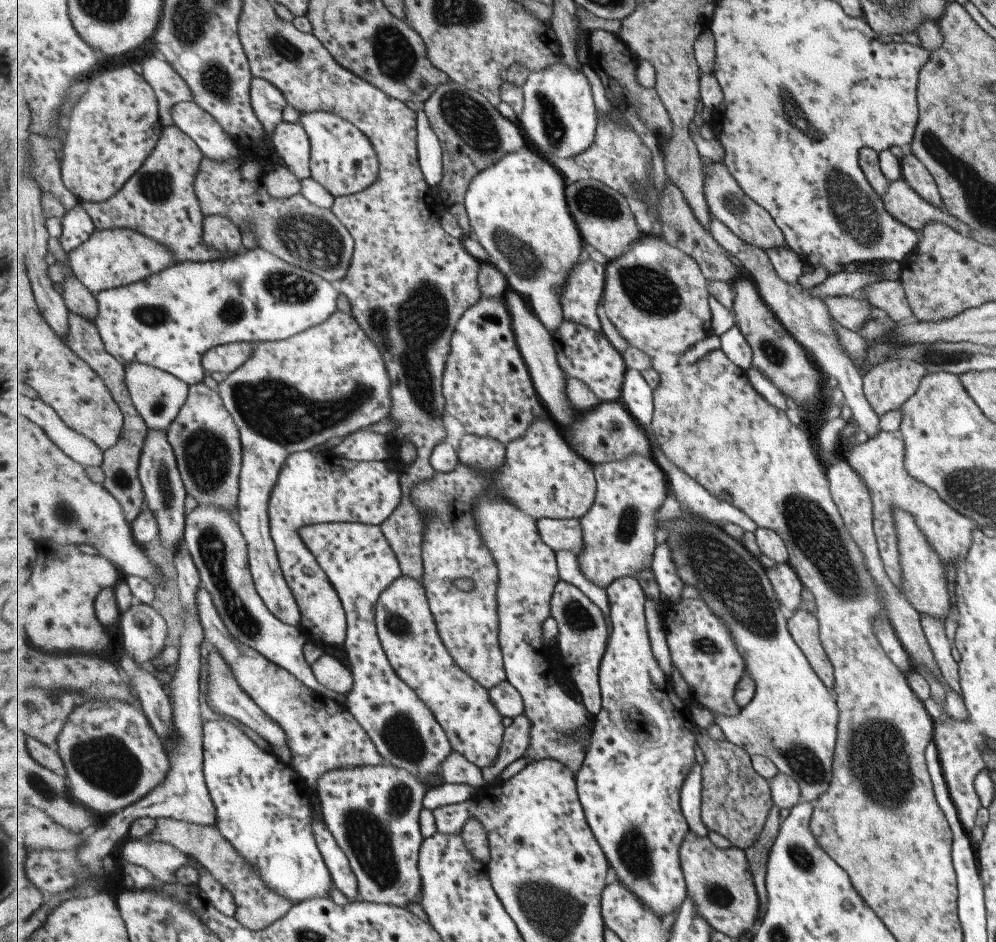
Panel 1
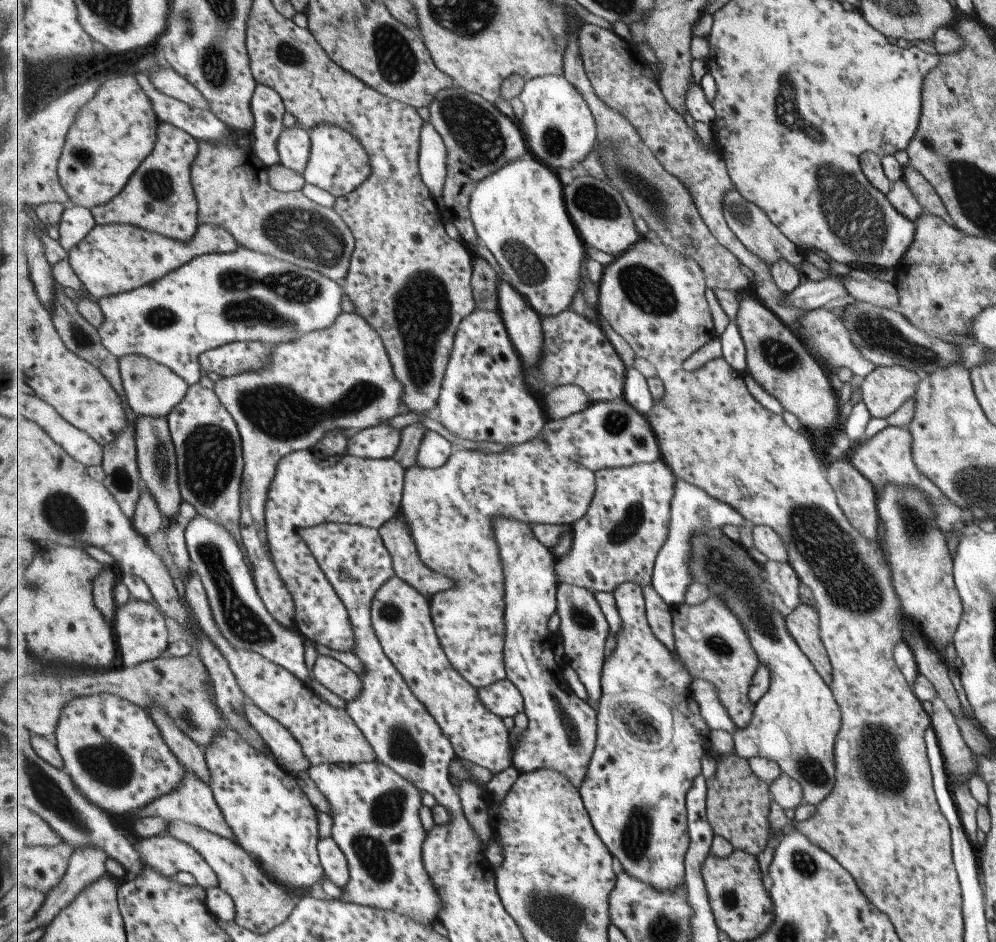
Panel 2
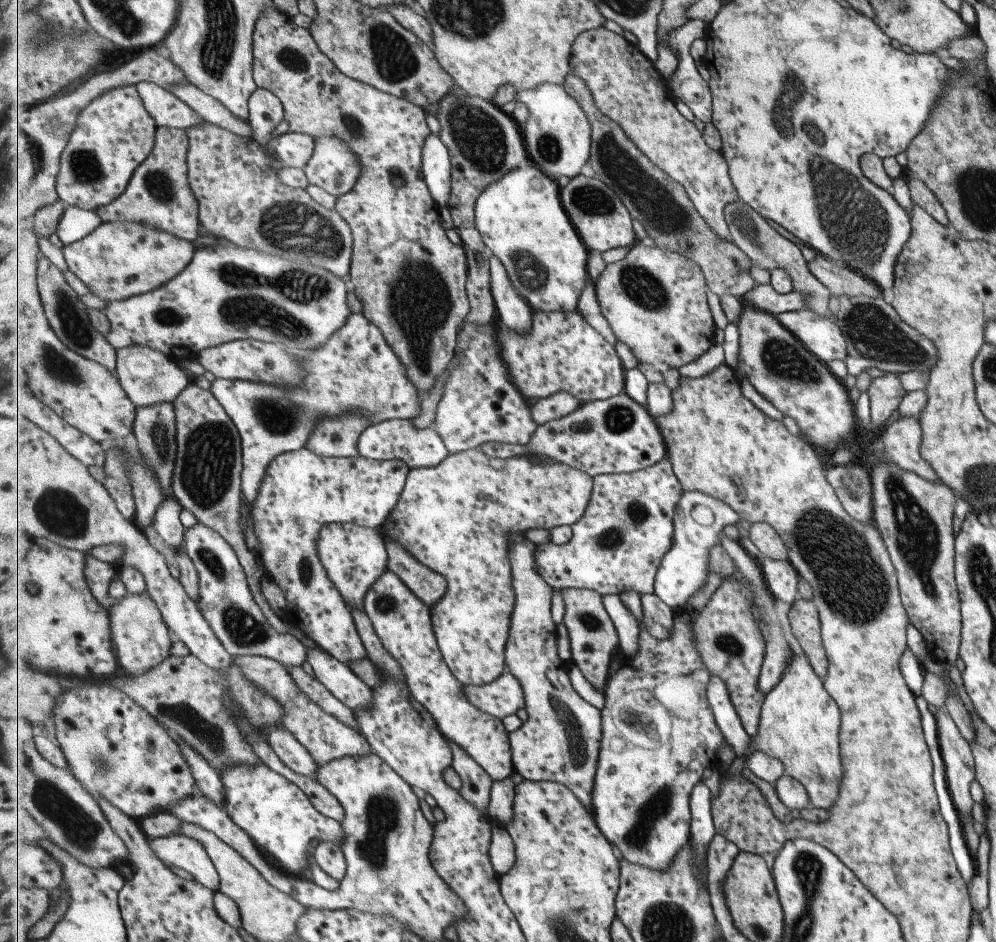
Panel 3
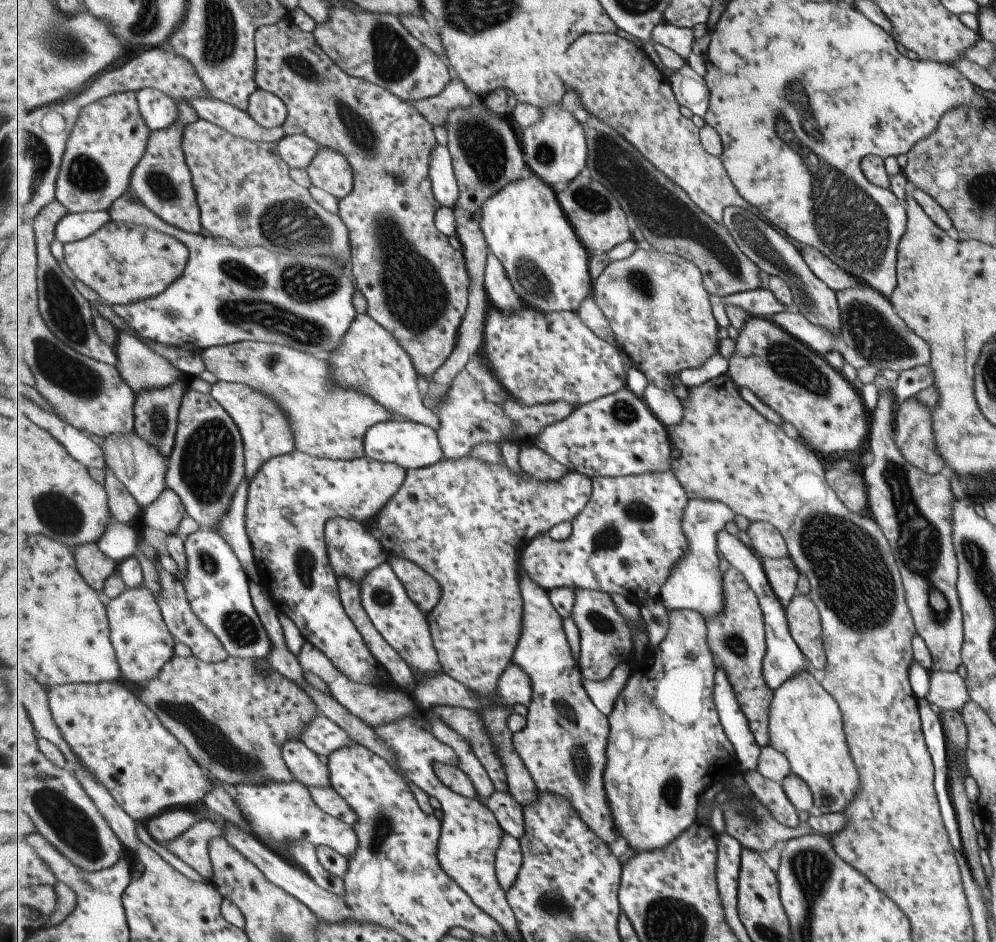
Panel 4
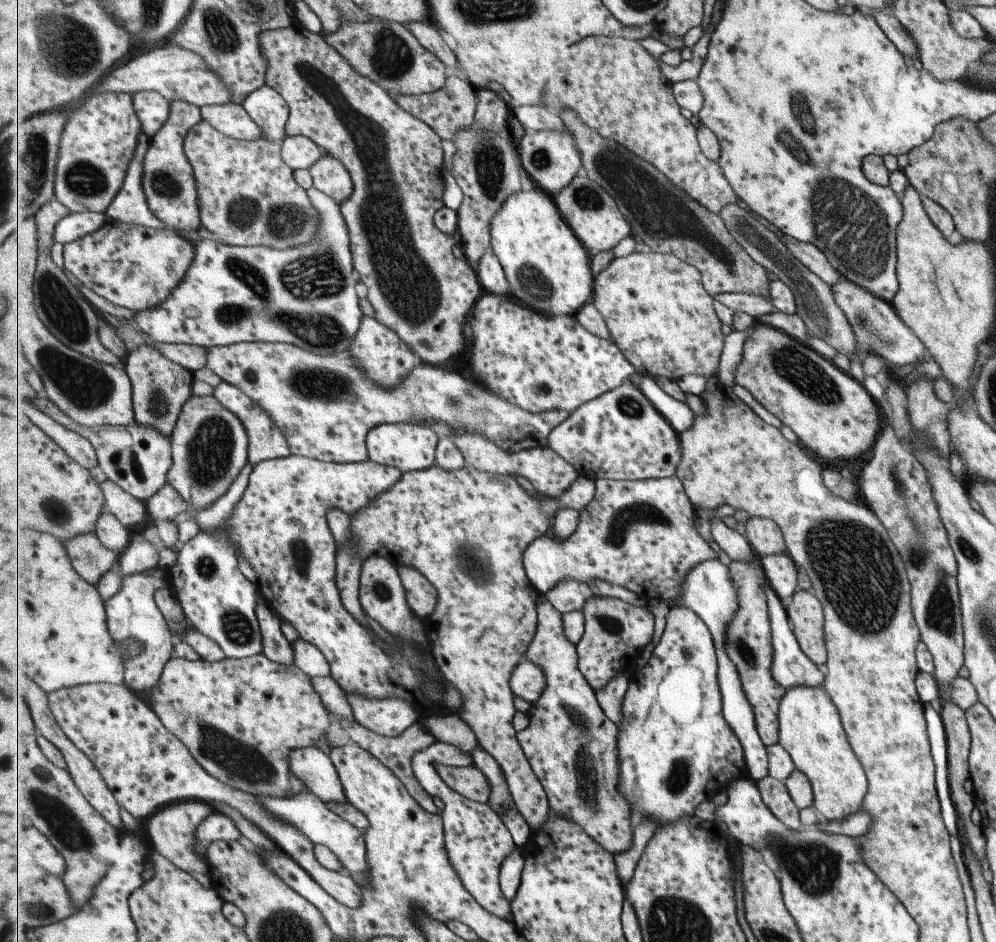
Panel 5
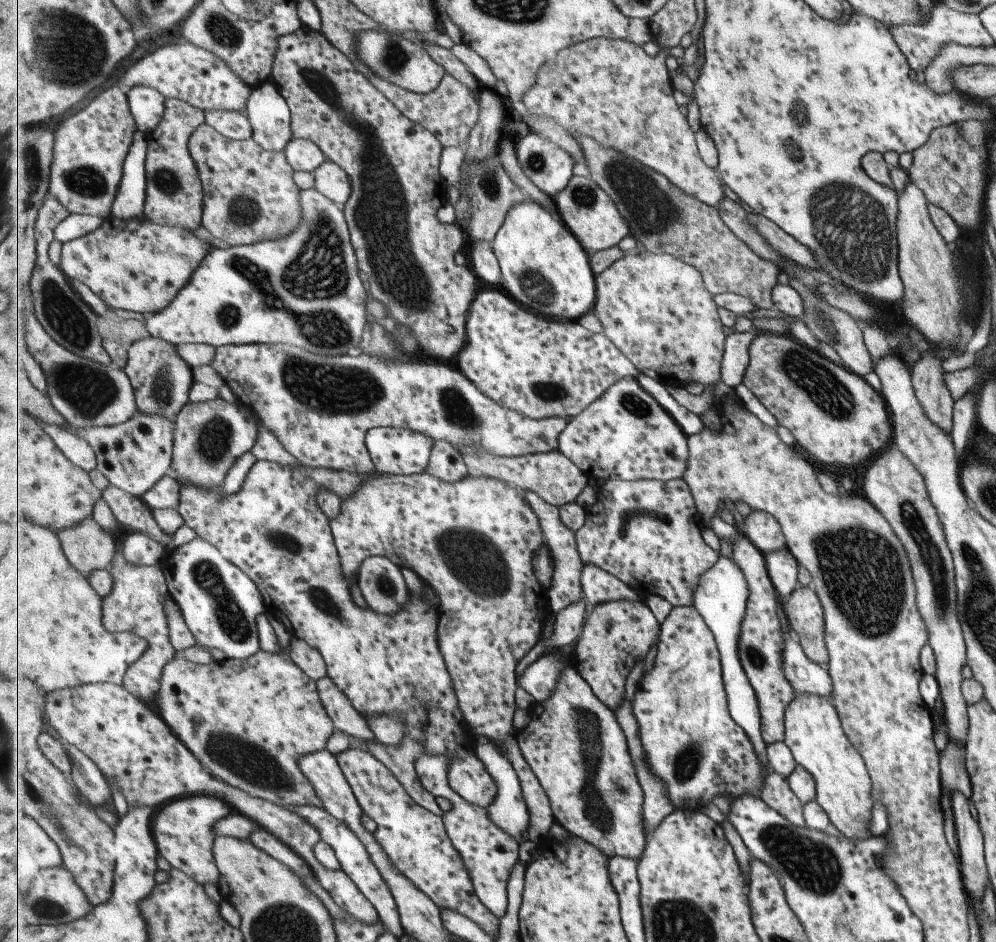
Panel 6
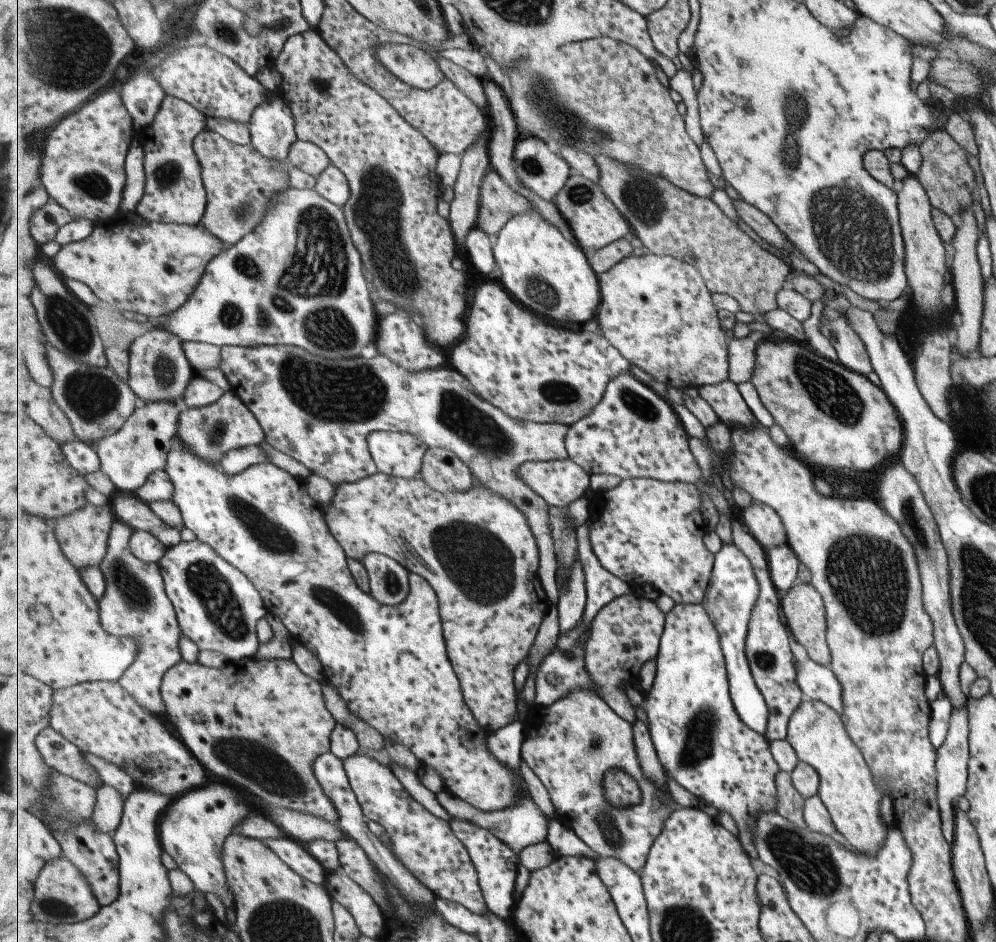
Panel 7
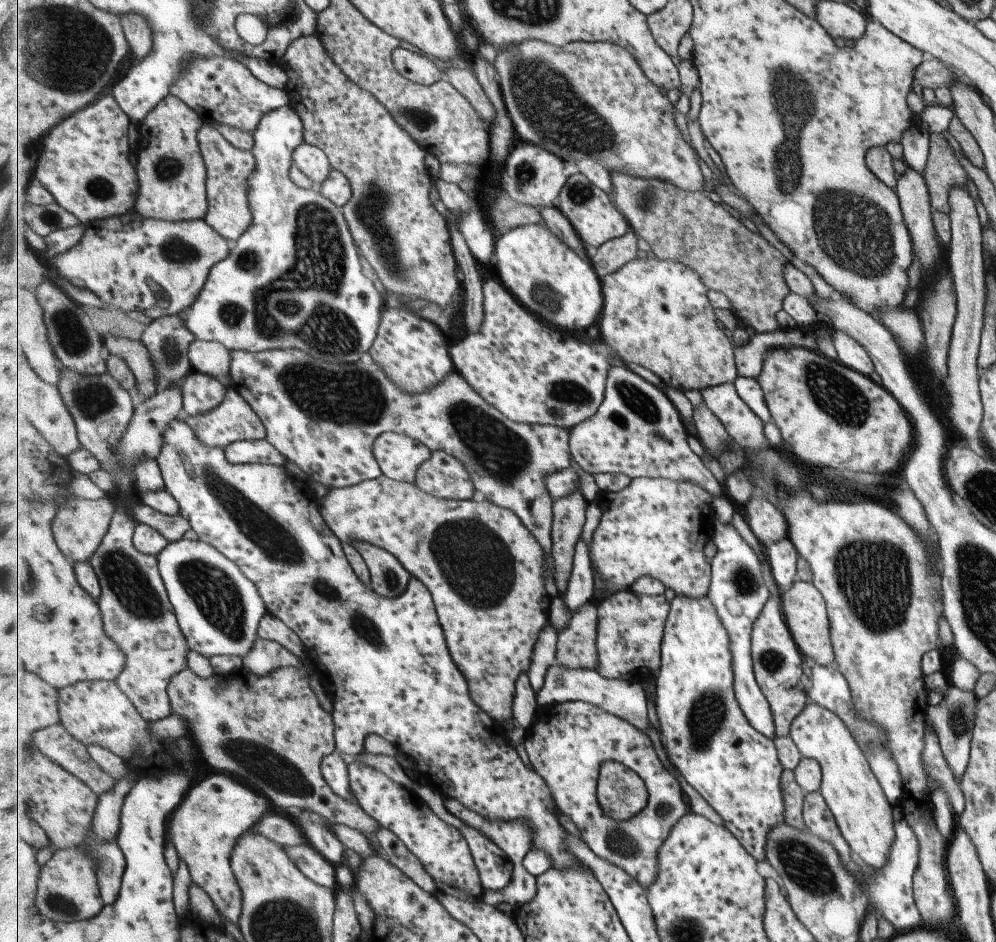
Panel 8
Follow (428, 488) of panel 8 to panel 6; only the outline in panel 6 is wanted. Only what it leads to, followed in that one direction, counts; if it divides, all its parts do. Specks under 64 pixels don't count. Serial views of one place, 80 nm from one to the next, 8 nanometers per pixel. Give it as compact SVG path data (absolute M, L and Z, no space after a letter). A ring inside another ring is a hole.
M445 440L435 441L431 462L426 472L443 482L457 482L470 475L465 458L459 449Z

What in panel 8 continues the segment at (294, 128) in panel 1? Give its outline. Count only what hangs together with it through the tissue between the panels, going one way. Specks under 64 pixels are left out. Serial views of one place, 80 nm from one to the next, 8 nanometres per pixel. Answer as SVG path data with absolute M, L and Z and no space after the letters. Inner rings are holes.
M304 143L299 146L293 156L296 165L313 183L323 184L332 170L332 164L327 154L317 146Z

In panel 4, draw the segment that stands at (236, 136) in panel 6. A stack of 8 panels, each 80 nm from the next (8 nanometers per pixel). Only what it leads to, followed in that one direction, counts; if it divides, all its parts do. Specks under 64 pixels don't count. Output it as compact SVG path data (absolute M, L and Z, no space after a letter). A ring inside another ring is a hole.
M211 96L191 98L187 100L197 112L200 119L205 119L228 132L231 135L249 140L250 142L278 142L285 135L284 126L279 128L263 128L249 115L233 104L223 102Z

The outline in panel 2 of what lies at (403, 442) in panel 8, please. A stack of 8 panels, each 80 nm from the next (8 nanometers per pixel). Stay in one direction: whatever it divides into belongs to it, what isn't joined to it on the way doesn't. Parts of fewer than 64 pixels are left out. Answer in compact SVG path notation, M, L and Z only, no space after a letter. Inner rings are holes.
M385 423L352 433L347 455L365 460L391 459L399 450L401 433ZM429 430L420 442L420 451L416 456L416 465L427 469L443 468L454 455L454 444L443 438L439 432Z

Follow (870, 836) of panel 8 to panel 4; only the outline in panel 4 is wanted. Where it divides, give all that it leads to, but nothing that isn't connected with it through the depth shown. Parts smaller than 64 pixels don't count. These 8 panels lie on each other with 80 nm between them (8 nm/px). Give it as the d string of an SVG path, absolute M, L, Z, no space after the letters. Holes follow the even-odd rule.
M797 672L775 688L769 712L771 745L781 752L791 774L801 778L822 814L841 813L859 790L859 776L844 738L839 708L809 672Z

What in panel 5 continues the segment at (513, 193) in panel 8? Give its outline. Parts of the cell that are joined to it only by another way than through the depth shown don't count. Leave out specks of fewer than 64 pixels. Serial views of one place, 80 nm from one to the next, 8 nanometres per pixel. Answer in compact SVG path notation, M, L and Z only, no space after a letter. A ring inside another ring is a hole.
M565 128L563 132L539 130L535 133L526 133L518 146L522 157L522 164L531 183L559 195L580 174L583 165L582 150L578 146L578 137L575 132Z

